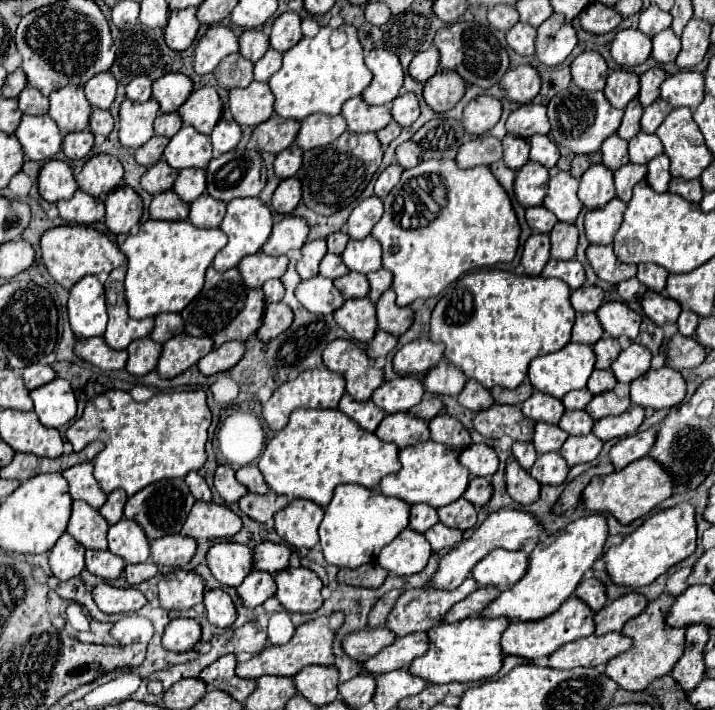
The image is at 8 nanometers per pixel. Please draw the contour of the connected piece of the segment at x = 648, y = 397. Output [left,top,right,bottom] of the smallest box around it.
[630,366,686,408]

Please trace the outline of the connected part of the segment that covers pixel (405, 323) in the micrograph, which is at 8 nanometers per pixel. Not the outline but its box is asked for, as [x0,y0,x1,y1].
[376,288,414,336]

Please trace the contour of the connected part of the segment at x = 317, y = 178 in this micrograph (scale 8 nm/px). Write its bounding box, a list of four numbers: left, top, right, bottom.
[298,132,382,216]

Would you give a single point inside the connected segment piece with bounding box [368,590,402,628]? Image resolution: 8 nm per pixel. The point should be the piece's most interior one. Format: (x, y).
(380, 610)

